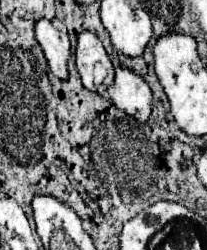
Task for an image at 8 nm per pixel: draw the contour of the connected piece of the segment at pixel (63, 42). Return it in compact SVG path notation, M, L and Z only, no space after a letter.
M40 19L36 23L36 39L44 49L50 71L58 79L68 79L68 59L70 59L70 39L68 39L68 35L58 31L50 21Z

